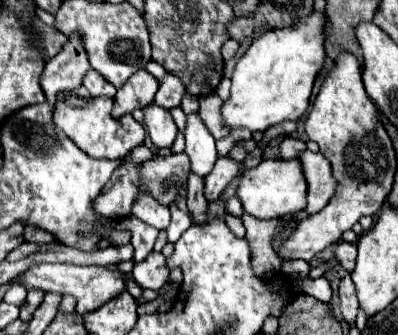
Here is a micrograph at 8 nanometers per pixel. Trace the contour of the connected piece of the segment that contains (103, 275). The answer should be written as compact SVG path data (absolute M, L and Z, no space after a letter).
M40 264L32 266L28 272L20 274L16 280L20 280L26 288L40 288L44 292L60 292L60 294L72 294L78 300L76 312L88 314L92 308L100 308L100 304L106 304L112 300L112 296L118 296L126 290L126 278L124 274L112 272L106 266L72 266L72 264Z

